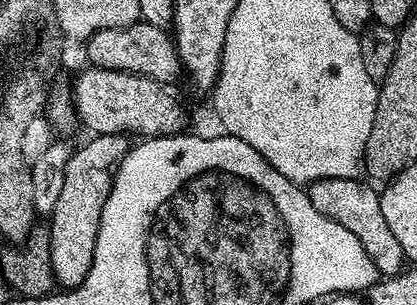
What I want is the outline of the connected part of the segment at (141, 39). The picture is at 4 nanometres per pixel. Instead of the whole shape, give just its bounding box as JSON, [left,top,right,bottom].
[85,21,185,85]

